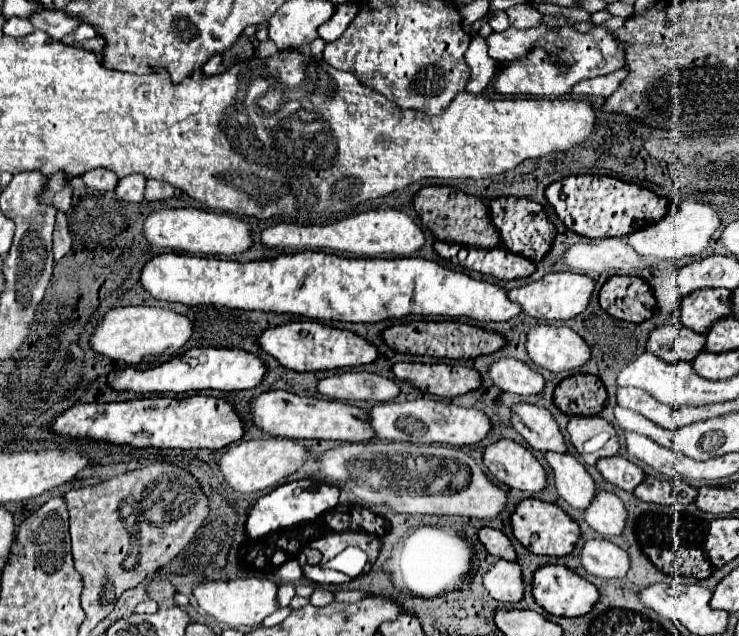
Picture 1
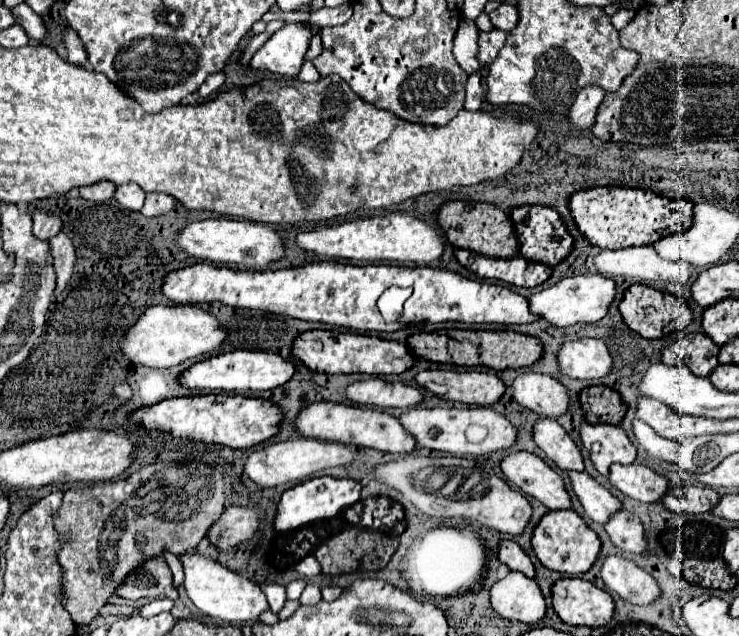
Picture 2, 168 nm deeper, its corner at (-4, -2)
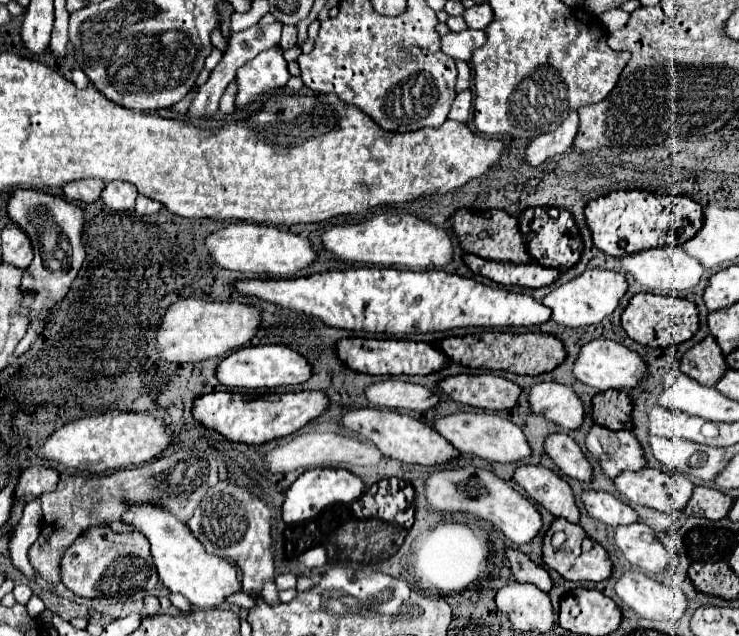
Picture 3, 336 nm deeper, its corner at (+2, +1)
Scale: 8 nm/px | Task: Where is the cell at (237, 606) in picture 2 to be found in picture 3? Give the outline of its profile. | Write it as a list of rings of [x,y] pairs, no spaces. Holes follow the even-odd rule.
[[[143,505],[143,507],[131,507],[123,515],[125,523],[131,523],[137,531],[141,531],[149,543],[153,561],[159,573],[161,583],[173,591],[181,593],[191,605],[197,605],[199,609],[219,609],[225,605],[227,597],[241,591],[241,583],[237,579],[237,569],[225,561],[223,557],[209,555],[201,543],[191,535],[191,529],[177,521],[177,517],[159,505]]]

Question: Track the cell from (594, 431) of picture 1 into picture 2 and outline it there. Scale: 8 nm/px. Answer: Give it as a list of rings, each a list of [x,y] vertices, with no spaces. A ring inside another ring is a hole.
[[[583,424],[581,426],[581,440],[583,446],[590,453],[590,458],[599,474],[607,476],[609,466],[619,464],[633,464],[637,458],[637,448],[627,438],[621,426],[611,424]]]

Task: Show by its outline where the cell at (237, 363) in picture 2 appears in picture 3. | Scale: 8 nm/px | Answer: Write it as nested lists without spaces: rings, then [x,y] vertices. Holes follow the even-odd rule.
[[[257,345],[257,347],[243,347],[225,357],[217,369],[215,377],[221,385],[225,387],[247,387],[247,389],[257,389],[257,387],[287,387],[287,385],[297,385],[303,383],[311,377],[311,367],[303,359],[303,355],[291,351],[289,347],[283,345]]]

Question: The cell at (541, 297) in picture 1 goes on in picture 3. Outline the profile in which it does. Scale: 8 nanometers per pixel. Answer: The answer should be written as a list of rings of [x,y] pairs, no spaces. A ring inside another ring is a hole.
[[[589,269],[579,277],[553,289],[549,295],[541,299],[541,303],[553,311],[551,319],[555,323],[565,327],[583,327],[583,325],[599,323],[601,319],[611,315],[625,291],[627,291],[627,279],[621,273],[607,269]]]

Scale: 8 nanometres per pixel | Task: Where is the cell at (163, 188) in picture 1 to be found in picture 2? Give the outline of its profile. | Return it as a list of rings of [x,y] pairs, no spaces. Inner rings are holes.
[[[147,194],[145,206],[141,208],[141,214],[143,216],[167,214],[171,210],[171,202],[175,202],[175,198],[171,198],[169,194]]]

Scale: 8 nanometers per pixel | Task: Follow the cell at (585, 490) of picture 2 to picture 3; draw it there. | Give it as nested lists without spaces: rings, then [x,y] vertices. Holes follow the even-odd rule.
[[[587,489],[587,491],[583,491],[581,499],[583,499],[583,505],[585,505],[589,517],[597,519],[597,521],[601,521],[601,523],[605,523],[609,527],[627,525],[627,523],[637,521],[635,511],[627,503],[623,503],[621,499],[617,499],[611,493]]]

